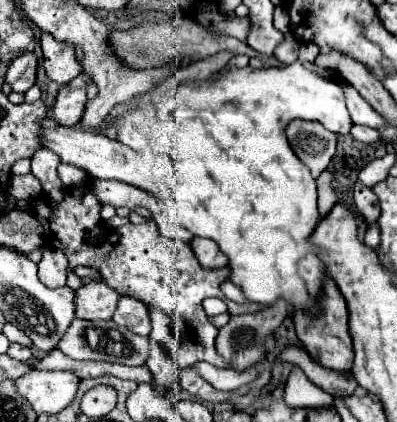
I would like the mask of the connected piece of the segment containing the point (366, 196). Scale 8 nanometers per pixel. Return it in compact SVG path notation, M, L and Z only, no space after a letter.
M356 183L354 187L354 205L356 205L356 213L360 213L366 221L366 225L376 223L378 215L380 215L380 205L376 201L376 195L372 193L372 189L362 187Z

